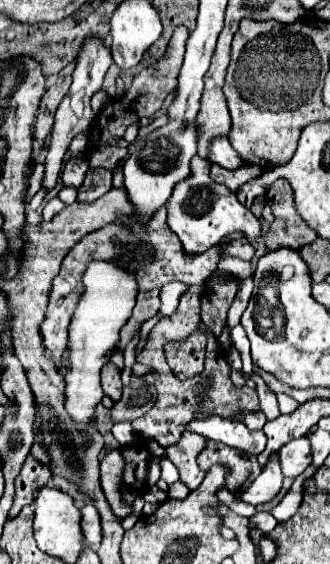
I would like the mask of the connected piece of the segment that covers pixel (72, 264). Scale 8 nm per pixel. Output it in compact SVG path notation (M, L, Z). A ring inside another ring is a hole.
M161 206L161 210L157 210L147 224L139 224L139 222L135 226L125 226L121 222L107 224L83 236L73 246L73 250L65 256L61 264L61 272L53 280L53 288L49 294L49 308L45 314L45 322L41 324L43 344L51 352L55 366L59 366L59 358L67 348L69 320L73 316L73 308L77 308L77 296L81 296L81 276L85 274L83 270L87 268L87 264L93 260L113 262L125 268L131 276L135 276L139 290L153 290L177 280L185 284L203 284L217 270L217 264L221 262L221 258L237 256L241 260L251 260L253 252L255 250L249 244L249 240L239 238L239 240L215 244L213 248L209 248L209 252L203 252L199 256L185 256L185 250L177 240L177 234L173 234L173 230L167 224L167 206Z

